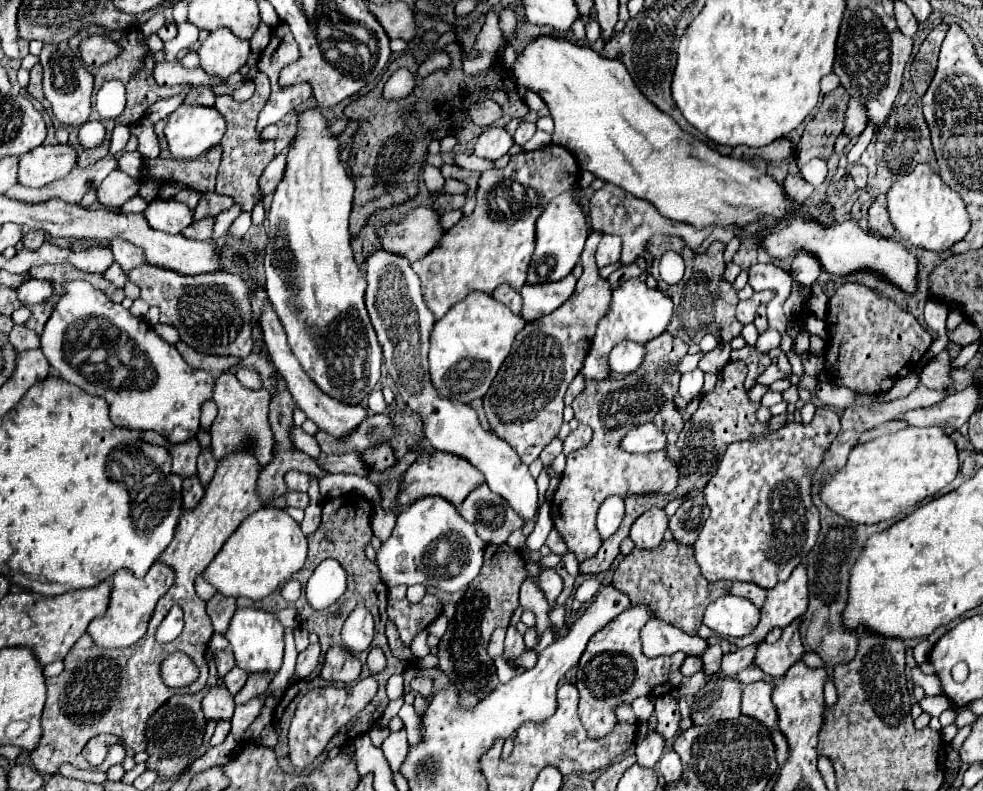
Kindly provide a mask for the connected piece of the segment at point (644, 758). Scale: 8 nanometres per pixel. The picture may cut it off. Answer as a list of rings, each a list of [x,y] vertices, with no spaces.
[[[657,730],[649,732],[647,738],[637,746],[637,762],[641,766],[655,766],[657,760],[661,758],[663,754],[663,748],[665,748],[665,740],[663,736],[659,736]]]

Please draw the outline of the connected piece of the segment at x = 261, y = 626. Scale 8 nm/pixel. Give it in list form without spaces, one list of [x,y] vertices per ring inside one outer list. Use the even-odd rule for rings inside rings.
[[[243,608],[237,610],[229,630],[225,632],[225,638],[231,644],[235,662],[239,668],[243,668],[249,674],[257,672],[279,672],[281,662],[283,662],[283,652],[285,652],[285,642],[283,642],[283,626],[275,620],[273,612],[263,612],[255,608]]]

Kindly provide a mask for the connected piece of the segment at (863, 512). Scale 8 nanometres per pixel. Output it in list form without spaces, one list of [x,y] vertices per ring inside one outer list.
[[[905,428],[895,434],[879,436],[871,442],[857,444],[851,450],[845,468],[835,476],[825,478],[819,494],[821,494],[823,502],[833,512],[841,514],[843,518],[859,522],[859,524],[875,524],[875,522],[893,518],[901,512],[915,508],[921,500],[933,496],[935,492],[945,488],[947,484],[951,484],[955,480],[957,472],[959,472],[957,446],[941,428]]]

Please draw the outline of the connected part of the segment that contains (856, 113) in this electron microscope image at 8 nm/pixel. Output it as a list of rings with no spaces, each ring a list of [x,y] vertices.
[[[855,98],[849,100],[849,108],[847,108],[847,114],[845,114],[845,128],[843,128],[843,134],[849,136],[851,142],[857,140],[857,136],[865,130],[867,126],[867,114],[865,114],[865,108],[861,102],[857,102]]]

